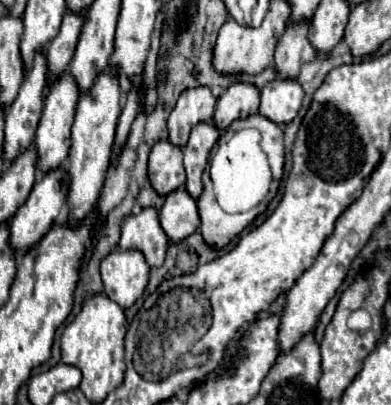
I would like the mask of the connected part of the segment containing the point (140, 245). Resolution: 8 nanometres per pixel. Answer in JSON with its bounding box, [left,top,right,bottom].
[118,208,168,266]

